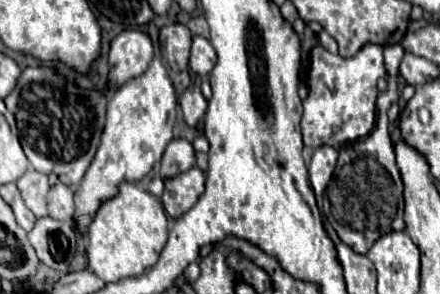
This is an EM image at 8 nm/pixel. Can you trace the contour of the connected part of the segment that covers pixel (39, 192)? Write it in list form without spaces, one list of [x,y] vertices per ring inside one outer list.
[[[27,169],[25,175],[17,181],[17,189],[19,189],[25,205],[33,211],[35,217],[47,215],[47,203],[45,203],[45,195],[49,191],[47,175],[43,175],[35,169]]]

